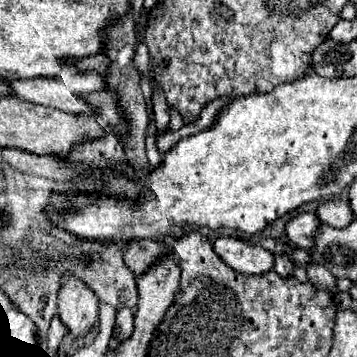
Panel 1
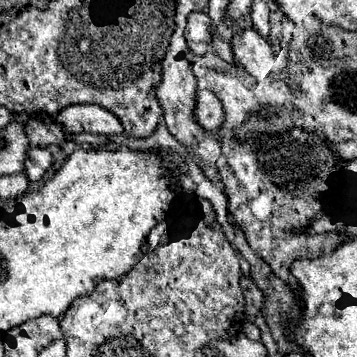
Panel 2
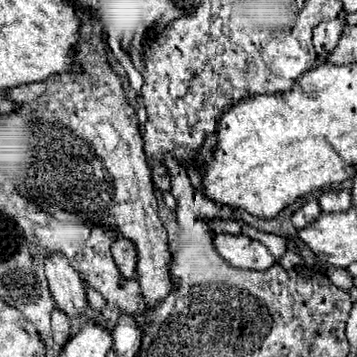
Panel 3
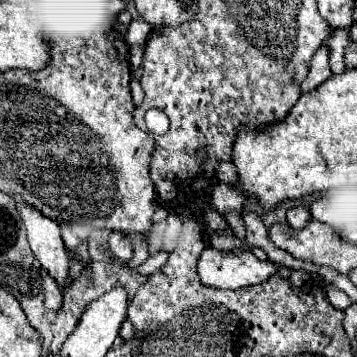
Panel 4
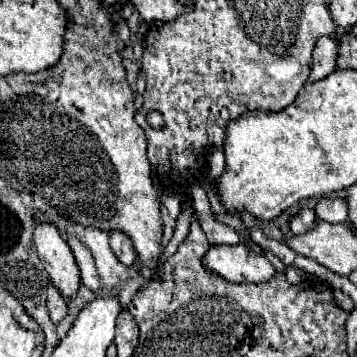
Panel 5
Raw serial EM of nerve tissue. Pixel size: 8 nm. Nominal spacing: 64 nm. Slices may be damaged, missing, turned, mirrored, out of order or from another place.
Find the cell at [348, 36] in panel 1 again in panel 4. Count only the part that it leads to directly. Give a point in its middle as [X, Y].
[319, 71]

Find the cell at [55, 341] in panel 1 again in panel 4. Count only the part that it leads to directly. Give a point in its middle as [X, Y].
[51, 290]

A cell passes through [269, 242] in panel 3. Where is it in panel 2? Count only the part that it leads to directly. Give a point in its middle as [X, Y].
[49, 133]

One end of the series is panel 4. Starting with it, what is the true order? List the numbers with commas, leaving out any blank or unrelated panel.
4, 5, 3, 2, 1

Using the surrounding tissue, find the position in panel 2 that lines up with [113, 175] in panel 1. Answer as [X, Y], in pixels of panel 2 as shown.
[255, 164]

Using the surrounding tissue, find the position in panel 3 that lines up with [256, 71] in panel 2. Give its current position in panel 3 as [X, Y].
[75, 285]

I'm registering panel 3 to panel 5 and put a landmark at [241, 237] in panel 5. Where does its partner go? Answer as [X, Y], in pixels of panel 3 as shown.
[242, 228]

